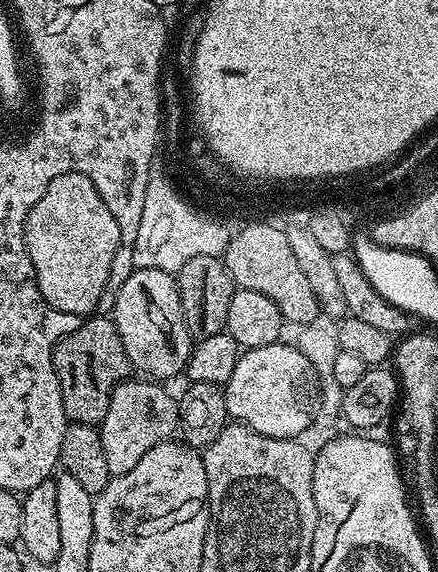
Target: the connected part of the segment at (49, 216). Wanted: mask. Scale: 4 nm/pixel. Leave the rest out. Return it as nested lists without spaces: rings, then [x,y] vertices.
[[[61,173],[49,182],[45,195],[26,217],[25,244],[37,276],[38,290],[50,307],[80,318],[98,309],[115,265],[120,229],[84,173]]]

